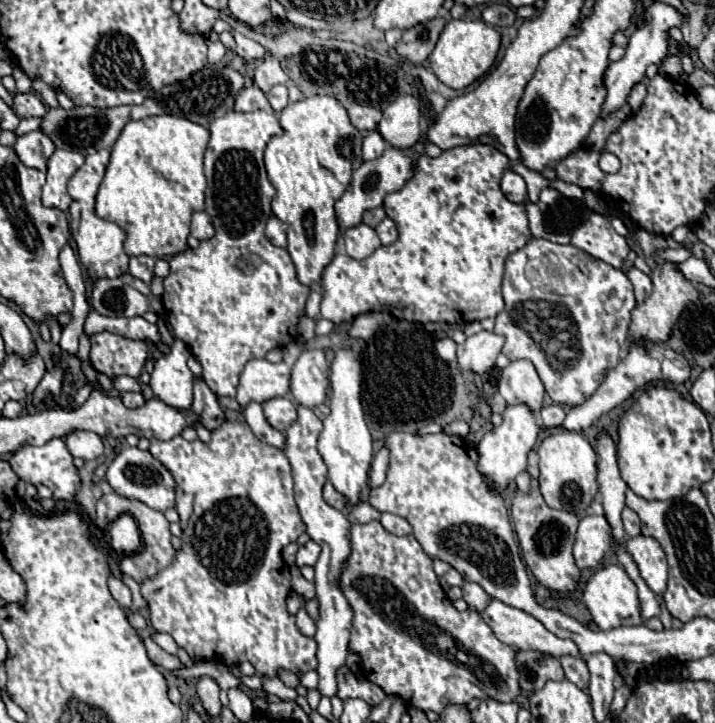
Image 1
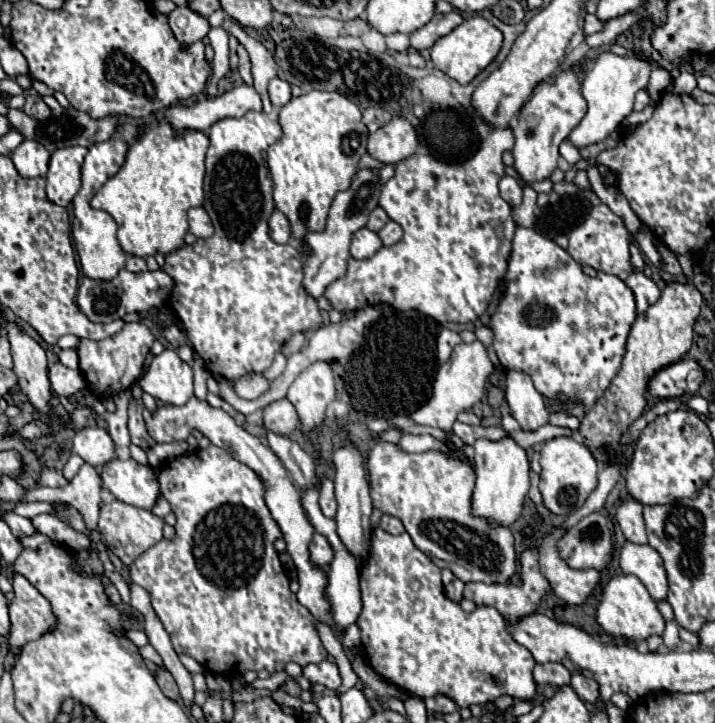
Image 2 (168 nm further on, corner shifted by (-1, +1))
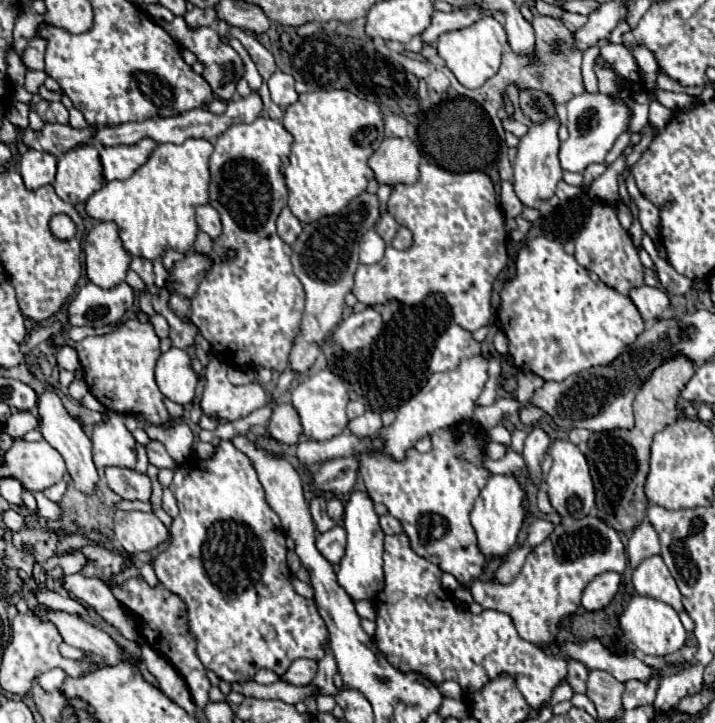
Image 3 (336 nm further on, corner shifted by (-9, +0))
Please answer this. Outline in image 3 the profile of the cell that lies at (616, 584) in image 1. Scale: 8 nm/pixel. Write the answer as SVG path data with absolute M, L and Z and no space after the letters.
M634 593L628 599L624 611L618 615L618 625L624 633L624 637L632 645L636 645L642 653L648 653L648 655L668 655L672 651L680 649L680 645L684 645L684 641L688 637L688 633L684 631L680 619L678 619L678 613L670 605L666 605L654 597L648 597L648 595L638 595L638 593Z

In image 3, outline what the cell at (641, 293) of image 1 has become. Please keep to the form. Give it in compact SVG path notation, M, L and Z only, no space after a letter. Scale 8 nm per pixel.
M648 285L634 287L630 291L630 299L638 307L638 311L646 323L652 323L670 307L666 291L660 287L648 287Z

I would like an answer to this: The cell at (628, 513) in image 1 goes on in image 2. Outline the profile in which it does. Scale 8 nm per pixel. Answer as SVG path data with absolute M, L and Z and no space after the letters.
M628 500L618 508L616 520L626 536L628 542L632 544L646 544L646 528L644 528L644 518L642 518L642 504L636 500Z

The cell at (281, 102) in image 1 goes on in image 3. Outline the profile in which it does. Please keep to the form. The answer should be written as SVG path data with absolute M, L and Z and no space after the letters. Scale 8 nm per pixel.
M276 71L270 79L268 79L268 87L272 93L272 101L280 107L286 109L288 105L298 101L298 93L294 91L294 79L282 71Z

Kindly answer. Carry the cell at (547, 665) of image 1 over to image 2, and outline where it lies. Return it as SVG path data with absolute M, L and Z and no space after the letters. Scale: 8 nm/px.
M536 664L534 680L540 686L544 686L544 684L566 686L566 684L570 684L570 672L562 664Z

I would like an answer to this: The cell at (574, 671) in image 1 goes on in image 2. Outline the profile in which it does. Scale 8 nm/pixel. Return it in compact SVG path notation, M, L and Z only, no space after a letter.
M572 674L570 686L580 696L582 702L588 702L588 704L596 704L598 702L598 684L596 684L596 680L586 678L582 674Z

